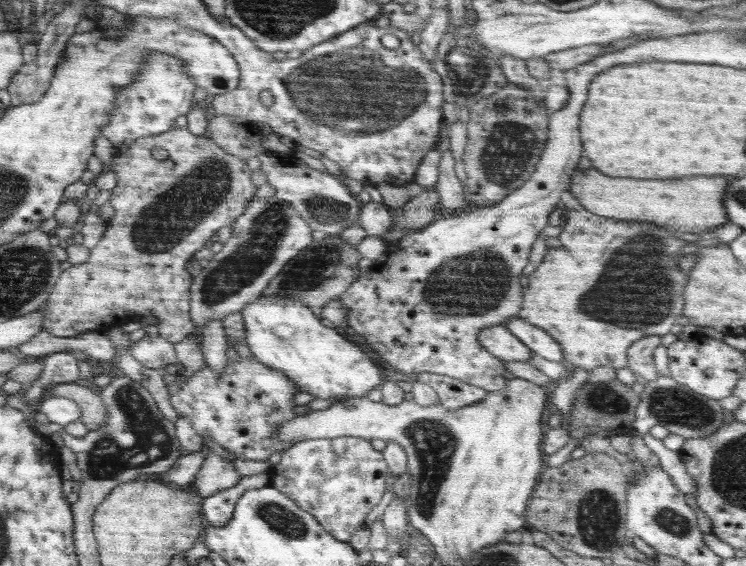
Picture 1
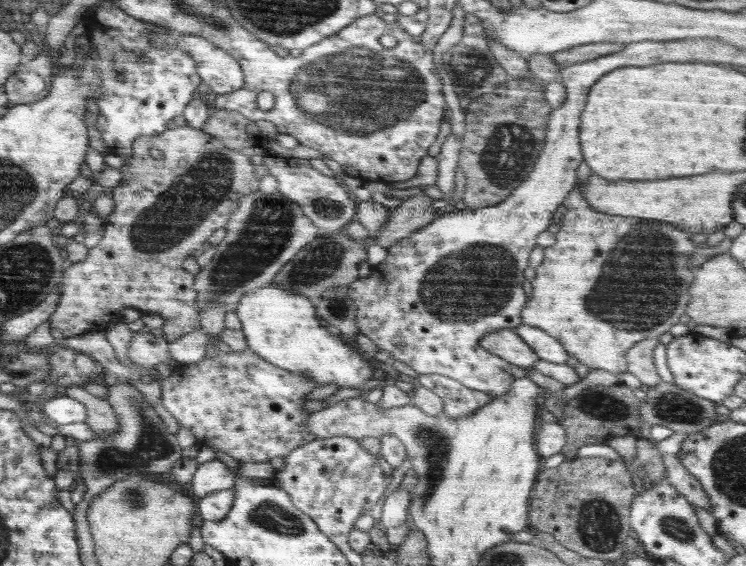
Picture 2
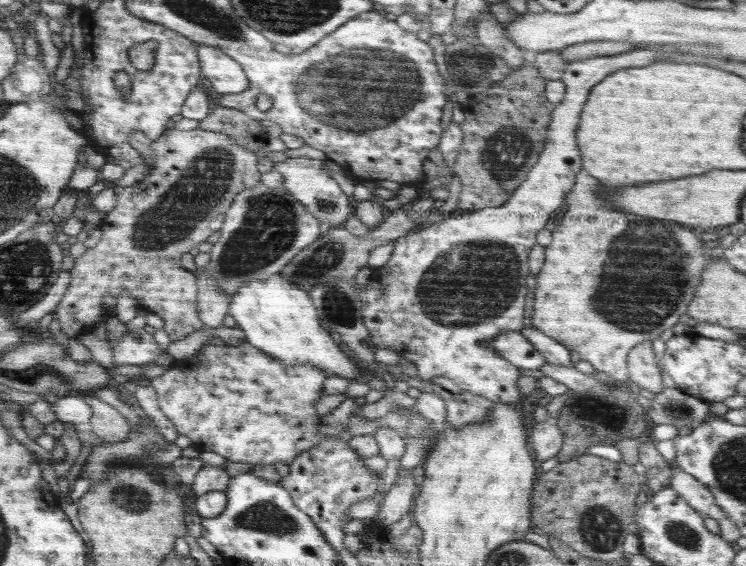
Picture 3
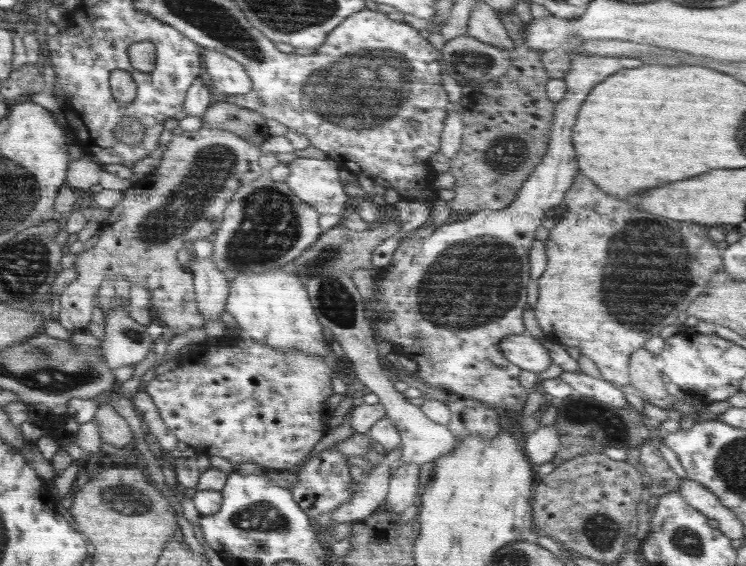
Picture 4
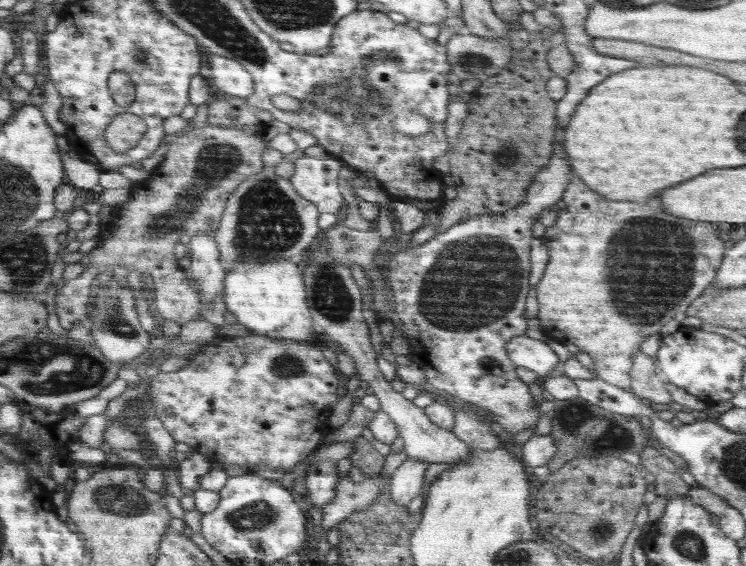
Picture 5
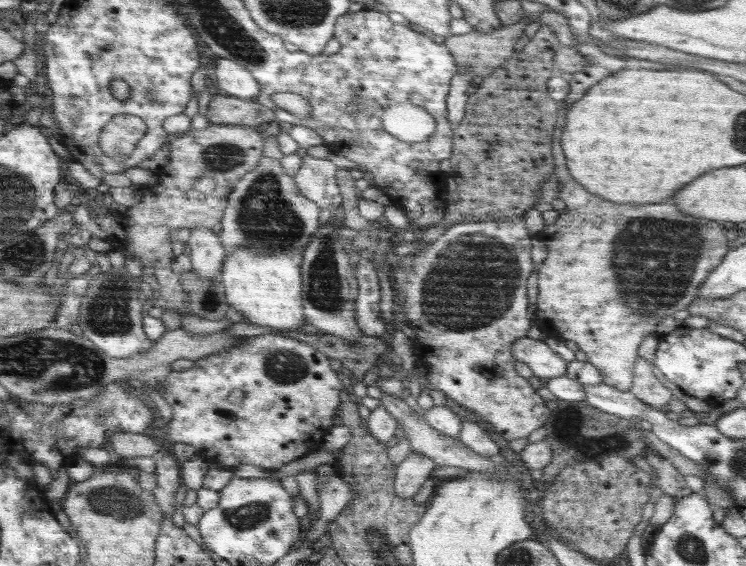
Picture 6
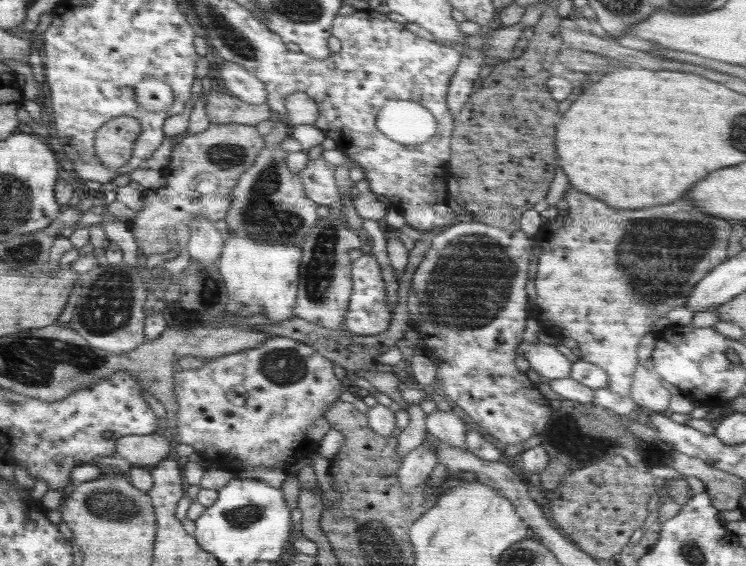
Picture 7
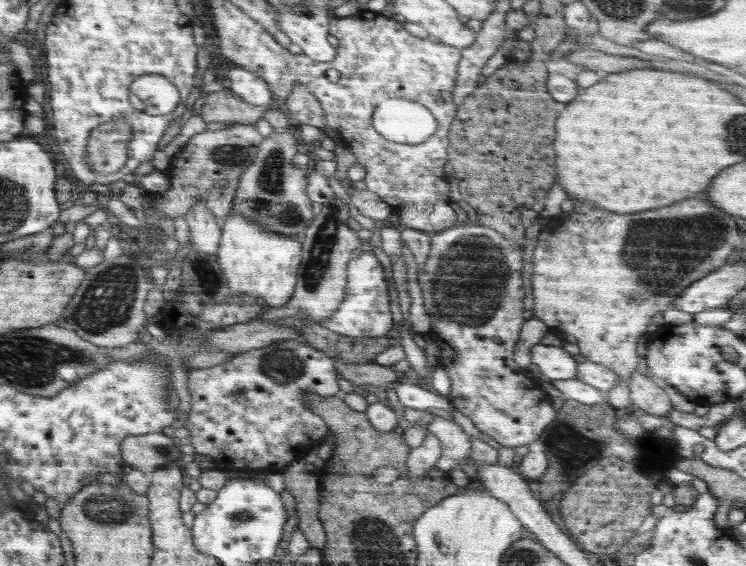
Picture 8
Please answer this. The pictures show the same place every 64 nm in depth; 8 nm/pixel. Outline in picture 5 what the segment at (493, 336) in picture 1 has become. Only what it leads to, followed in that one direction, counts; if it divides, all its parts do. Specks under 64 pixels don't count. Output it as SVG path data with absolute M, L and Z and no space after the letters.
M526 335L511 338L506 349L508 358L516 366L534 371L539 376L548 376L558 366L558 354L547 343Z

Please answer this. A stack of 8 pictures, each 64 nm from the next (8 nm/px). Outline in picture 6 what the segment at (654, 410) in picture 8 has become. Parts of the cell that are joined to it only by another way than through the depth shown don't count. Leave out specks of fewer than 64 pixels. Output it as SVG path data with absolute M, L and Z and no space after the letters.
M639 357L632 374L632 386L629 391L648 406L666 406L674 395L673 388L661 379L652 362Z

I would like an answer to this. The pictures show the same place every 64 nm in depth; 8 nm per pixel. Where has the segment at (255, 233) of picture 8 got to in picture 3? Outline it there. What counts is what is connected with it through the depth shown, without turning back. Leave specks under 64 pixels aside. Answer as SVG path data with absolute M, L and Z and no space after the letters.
M274 274L267 279L252 279L231 296L228 315L244 330L245 340L252 346L280 359L286 365L310 363L322 369L327 378L338 375L356 379L362 375L358 362L334 342L328 330L320 324L312 298L286 276Z

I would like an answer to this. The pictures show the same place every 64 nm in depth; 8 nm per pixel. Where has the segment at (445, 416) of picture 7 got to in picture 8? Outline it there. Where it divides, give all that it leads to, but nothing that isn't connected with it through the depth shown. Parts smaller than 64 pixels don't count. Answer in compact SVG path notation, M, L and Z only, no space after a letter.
M436 416L426 430L434 433L442 445L442 456L438 459L436 468L448 473L454 466L462 464L470 456L470 437L454 420Z

